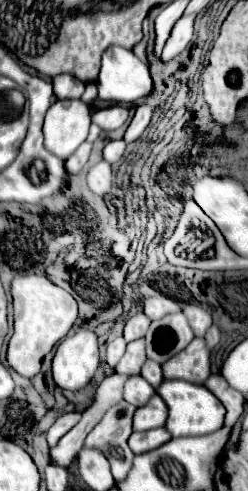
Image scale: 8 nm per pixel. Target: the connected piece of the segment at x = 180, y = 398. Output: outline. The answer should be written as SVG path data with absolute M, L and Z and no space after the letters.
M162 381L162 385L156 389L156 393L160 393L160 397L168 405L166 429L170 431L172 437L210 435L210 433L222 429L226 409L204 385L192 385L188 381Z

